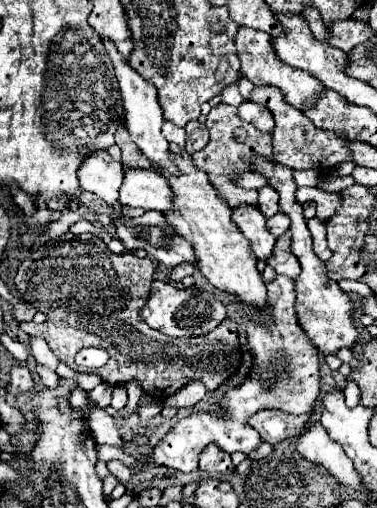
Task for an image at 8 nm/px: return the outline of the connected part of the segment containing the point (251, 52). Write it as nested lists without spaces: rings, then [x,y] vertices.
[[[239,27],[237,35],[235,35],[235,47],[237,47],[237,55],[241,59],[241,73],[253,83],[253,85],[273,85],[277,89],[281,89],[281,93],[285,95],[285,99],[305,111],[315,107],[315,103],[323,97],[325,85],[319,83],[319,79],[311,77],[307,71],[303,69],[295,69],[291,65],[285,65],[279,61],[275,49],[273,49],[273,39],[263,33],[263,31],[255,31],[249,27]]]

